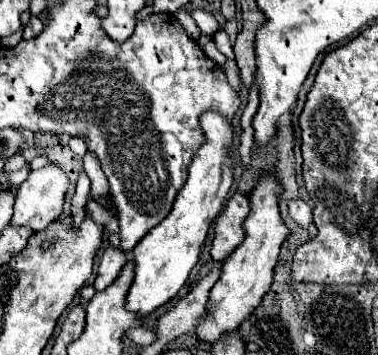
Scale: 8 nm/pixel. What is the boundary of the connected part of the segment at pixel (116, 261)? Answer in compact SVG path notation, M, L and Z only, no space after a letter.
M109 244L103 250L103 256L101 256L99 266L97 266L97 276L95 276L95 282L93 282L95 290L107 288L117 278L117 274L121 272L125 262L127 262L127 256L123 254L123 250Z

